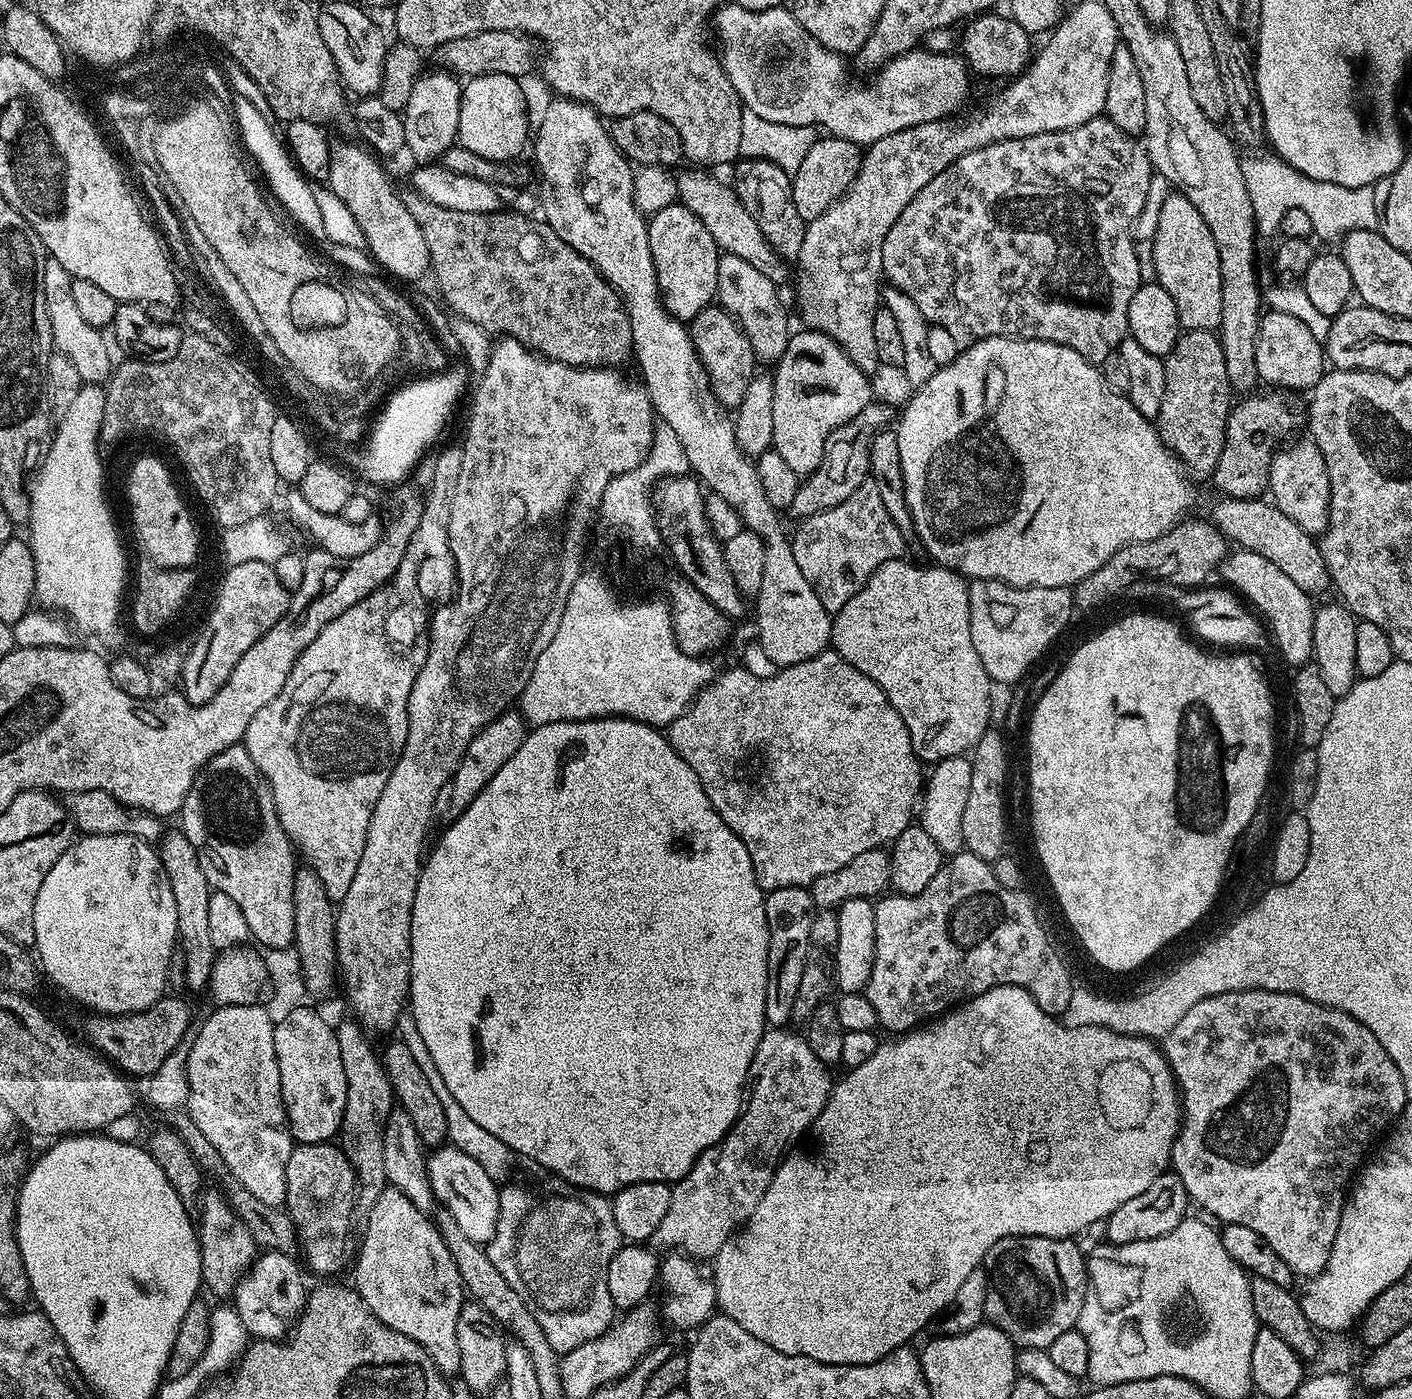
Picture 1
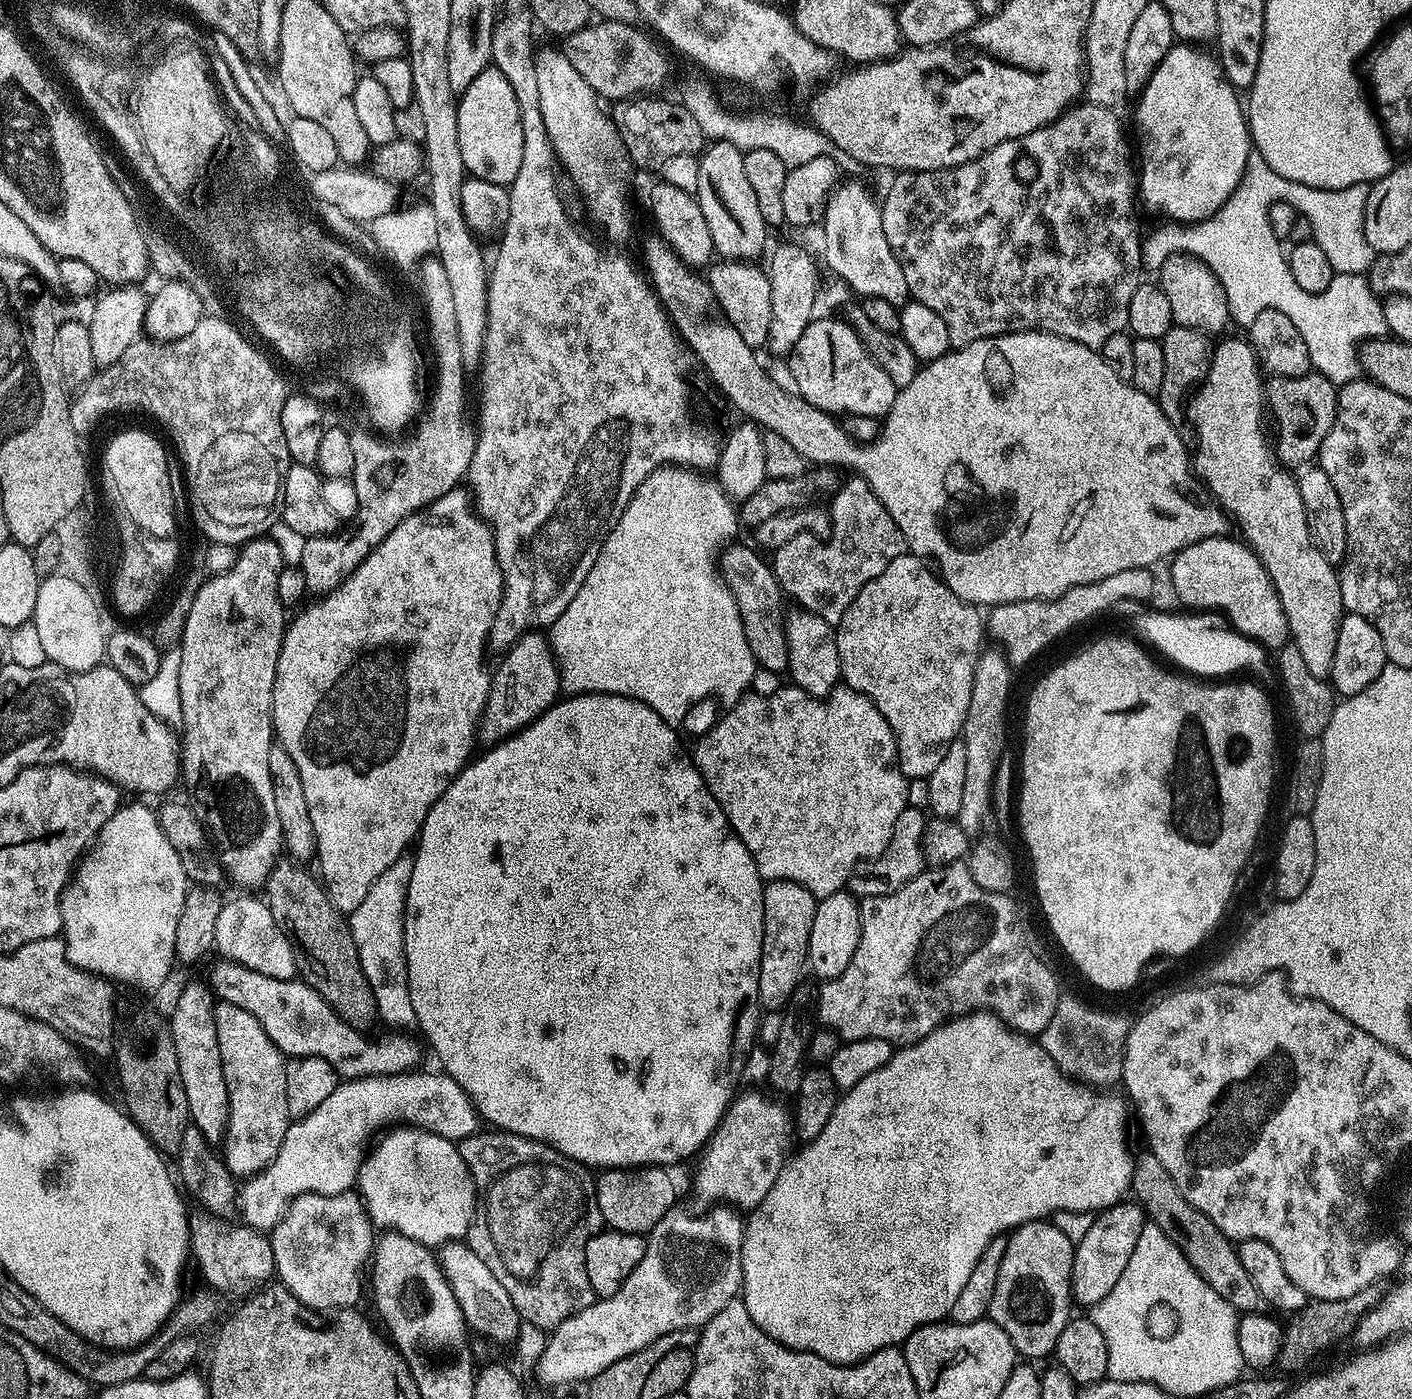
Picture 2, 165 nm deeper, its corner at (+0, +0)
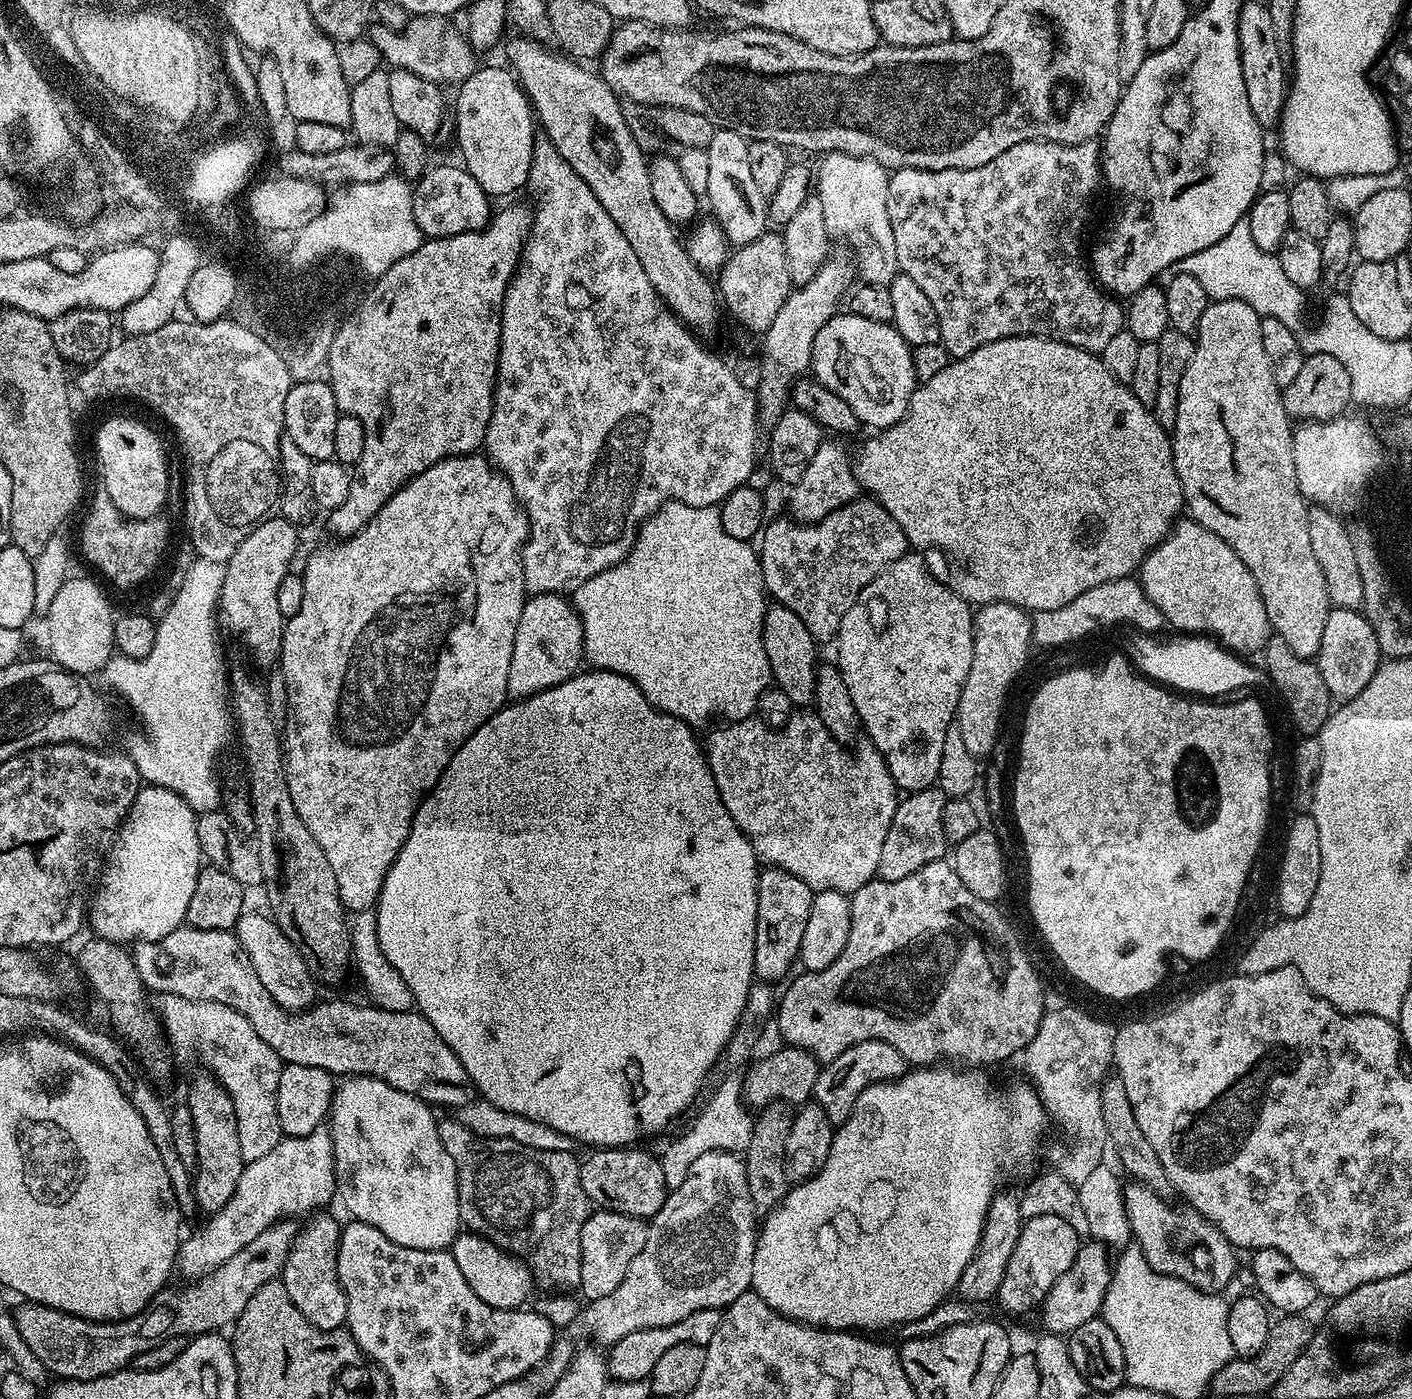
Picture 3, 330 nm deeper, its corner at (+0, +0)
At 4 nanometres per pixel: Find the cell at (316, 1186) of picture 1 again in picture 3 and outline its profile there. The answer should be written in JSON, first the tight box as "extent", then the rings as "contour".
{"extent":[282,1216,348,1332],"contour":[[[315,1216],[311,1217],[313,1220],[305,1228],[303,1225],[297,1231],[296,1241],[288,1251],[284,1263],[282,1279],[286,1294],[290,1294],[290,1302],[298,1306],[300,1313],[323,1332],[333,1332],[335,1328],[344,1328],[348,1319],[346,1294],[338,1278],[338,1248],[342,1224],[332,1216]]]}

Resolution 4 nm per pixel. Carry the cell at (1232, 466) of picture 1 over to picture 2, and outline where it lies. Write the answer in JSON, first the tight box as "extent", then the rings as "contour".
{"extent":[1264,370,1338,470],"contour":[[[1309,370],[1308,373],[1304,376],[1273,376],[1271,379],[1264,384],[1264,402],[1267,408],[1267,411],[1270,413],[1270,416],[1273,416],[1276,419],[1276,440],[1274,436],[1274,455],[1283,467],[1289,470],[1300,470],[1305,466],[1311,465],[1313,461],[1317,459],[1320,455],[1320,447],[1322,442],[1326,438],[1326,434],[1330,434],[1330,426],[1334,422],[1336,417],[1336,393],[1338,391],[1337,385],[1331,384],[1321,372],[1315,370]]]}

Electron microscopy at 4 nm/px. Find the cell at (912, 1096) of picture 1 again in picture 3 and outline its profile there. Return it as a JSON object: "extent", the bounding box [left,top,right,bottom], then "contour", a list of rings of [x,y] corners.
{"extent":[751,1066,1050,1334],"contour":[[[916,1066],[905,1071],[897,1080],[883,1080],[866,1086],[858,1094],[856,1106],[832,1133],[832,1145],[825,1164],[807,1179],[793,1183],[780,1203],[763,1217],[756,1237],[751,1291],[757,1292],[770,1307],[782,1316],[809,1326],[825,1330],[859,1330],[864,1334],[880,1334],[883,1328],[896,1328],[926,1318],[956,1292],[962,1270],[974,1258],[984,1219],[992,1197],[997,1195],[996,1183],[1000,1171],[1007,1164],[1021,1160],[1028,1164],[1036,1156],[1036,1147],[1044,1136],[1044,1127],[1050,1124],[1048,1109],[1044,1107],[1039,1092],[1031,1083],[1012,1084],[1003,1092],[992,1088],[984,1072],[955,1072],[944,1066]]]}

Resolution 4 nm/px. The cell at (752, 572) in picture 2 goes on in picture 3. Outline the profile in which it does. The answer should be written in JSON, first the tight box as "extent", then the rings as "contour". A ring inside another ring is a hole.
{"extent":[762,603,818,706],"contour":[[[773,603],[765,607],[762,642],[766,646],[766,658],[772,667],[775,686],[780,688],[792,706],[808,706],[816,698],[816,647],[818,641],[806,630],[802,618],[794,614],[785,604]],[[773,607],[773,608],[772,608]]]}

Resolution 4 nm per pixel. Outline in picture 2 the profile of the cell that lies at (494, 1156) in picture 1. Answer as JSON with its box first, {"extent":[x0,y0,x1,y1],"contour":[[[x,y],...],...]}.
{"extent":[348,851,416,1030],"contour":[[[413,851],[403,852],[375,879],[374,885],[363,898],[357,910],[348,914],[348,928],[354,938],[362,963],[362,972],[374,992],[379,1021],[386,1022],[392,1030],[408,1030],[416,1021],[410,999],[408,967],[405,962],[405,904],[406,894],[414,872]]]}

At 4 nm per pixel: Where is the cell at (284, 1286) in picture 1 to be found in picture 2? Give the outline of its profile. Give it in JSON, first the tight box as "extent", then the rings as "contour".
{"extent":[188,1210,276,1297],"contour":[[[200,1210],[189,1215],[188,1243],[191,1257],[194,1264],[196,1260],[205,1282],[209,1284],[207,1287],[213,1293],[216,1291],[225,1292],[228,1296],[251,1297],[261,1285],[268,1282],[263,1280],[273,1279],[276,1271],[271,1239],[265,1233],[257,1232],[255,1228],[239,1226],[240,1228],[232,1228],[227,1232],[220,1224],[223,1223],[217,1217]]]}

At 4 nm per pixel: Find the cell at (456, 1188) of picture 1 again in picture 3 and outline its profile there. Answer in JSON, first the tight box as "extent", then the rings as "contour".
{"extent":[330,1076,461,1252],"contour":[[[349,1076],[344,1084],[335,1089],[332,1094],[332,1106],[330,1109],[330,1131],[332,1133],[332,1149],[334,1150],[334,1162],[336,1163],[336,1187],[339,1199],[344,1199],[344,1204],[353,1213],[355,1219],[363,1224],[374,1226],[390,1238],[398,1246],[417,1248],[418,1250],[434,1250],[435,1252],[447,1249],[461,1231],[460,1203],[458,1202],[458,1182],[456,1181],[456,1167],[446,1154],[446,1146],[442,1146],[442,1138],[438,1138],[438,1120],[432,1117],[433,1109],[419,1096],[411,1096],[394,1086],[390,1086],[381,1080],[375,1080],[373,1076]]]}

